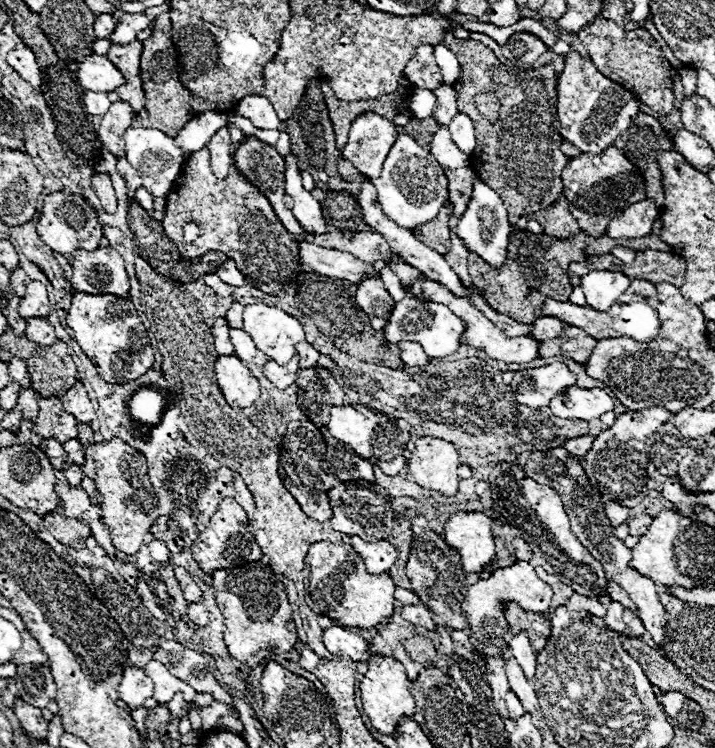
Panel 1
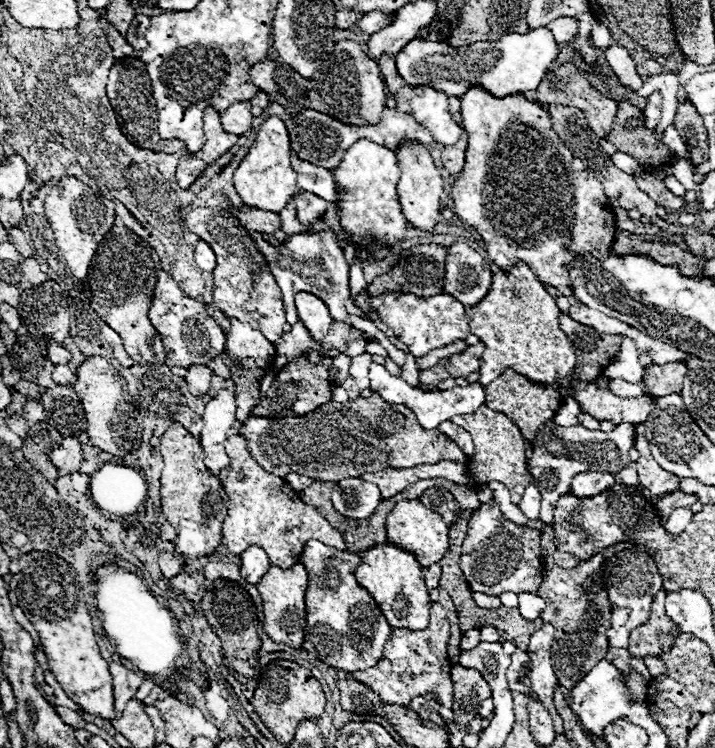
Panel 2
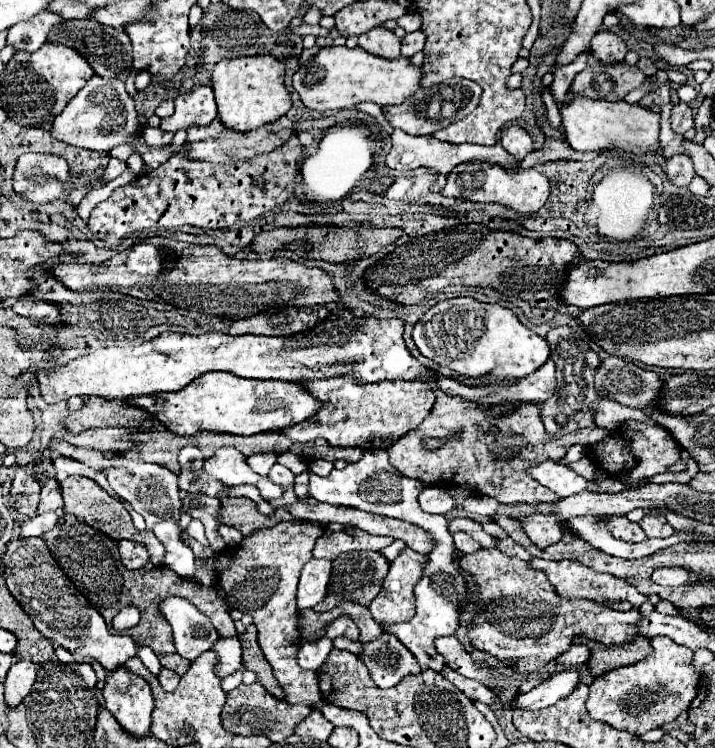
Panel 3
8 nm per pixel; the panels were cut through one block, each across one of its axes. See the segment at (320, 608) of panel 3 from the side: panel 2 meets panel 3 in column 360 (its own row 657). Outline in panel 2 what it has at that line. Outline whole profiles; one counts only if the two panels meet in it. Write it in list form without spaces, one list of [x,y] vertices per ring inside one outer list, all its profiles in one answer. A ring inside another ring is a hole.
[[[544,526],[542,532],[542,552],[544,552],[544,580],[538,588],[538,596],[544,598],[546,610],[542,612],[542,620],[556,628],[556,638],[552,646],[552,668],[556,668],[558,684],[572,690],[580,678],[584,678],[600,660],[606,658],[608,644],[606,644],[606,630],[610,626],[610,602],[608,594],[602,588],[602,560],[610,554],[616,554],[624,548],[630,548],[630,542],[614,544],[604,552],[592,556],[592,560],[578,564],[576,568],[560,568],[552,560],[554,552],[554,530]]]

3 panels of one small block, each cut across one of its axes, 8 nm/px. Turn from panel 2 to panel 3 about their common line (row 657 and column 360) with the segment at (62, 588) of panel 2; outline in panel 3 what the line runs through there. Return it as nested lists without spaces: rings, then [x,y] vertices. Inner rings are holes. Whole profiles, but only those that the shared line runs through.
[[[330,46],[322,48],[306,64],[302,64],[292,80],[292,86],[300,94],[300,100],[306,108],[326,112],[354,108],[358,102],[374,102],[378,106],[402,104],[406,98],[420,90],[422,68],[414,66],[406,56],[400,56],[398,60],[386,60],[366,52],[360,46]]]

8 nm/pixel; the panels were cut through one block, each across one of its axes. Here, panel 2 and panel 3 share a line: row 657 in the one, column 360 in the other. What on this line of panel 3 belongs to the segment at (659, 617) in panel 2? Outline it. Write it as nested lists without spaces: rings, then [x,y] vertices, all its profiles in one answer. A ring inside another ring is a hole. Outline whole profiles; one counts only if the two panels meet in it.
[[[382,632],[382,636],[378,636],[376,640],[360,644],[360,660],[366,664],[378,688],[394,688],[404,676],[420,672],[414,654],[390,632]]]

